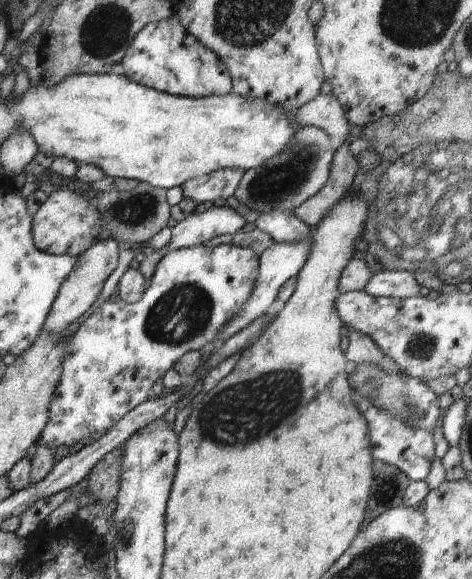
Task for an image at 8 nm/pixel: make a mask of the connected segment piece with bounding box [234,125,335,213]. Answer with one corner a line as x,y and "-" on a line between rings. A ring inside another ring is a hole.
314,125
300,127
285,151
275,154
260,166
243,172
244,176
234,196
240,204
256,212
293,212
304,201
320,192
328,182
334,155
330,135

